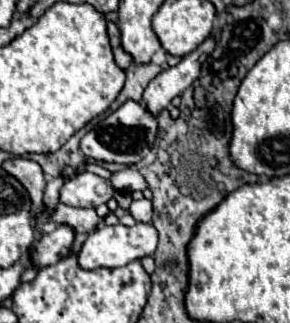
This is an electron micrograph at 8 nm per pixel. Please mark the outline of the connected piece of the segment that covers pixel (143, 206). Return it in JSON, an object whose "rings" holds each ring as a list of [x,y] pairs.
{"rings":[[[142,198],[138,202],[132,202],[130,214],[134,216],[136,222],[150,222],[152,220],[152,202],[146,200],[146,198]]]}

